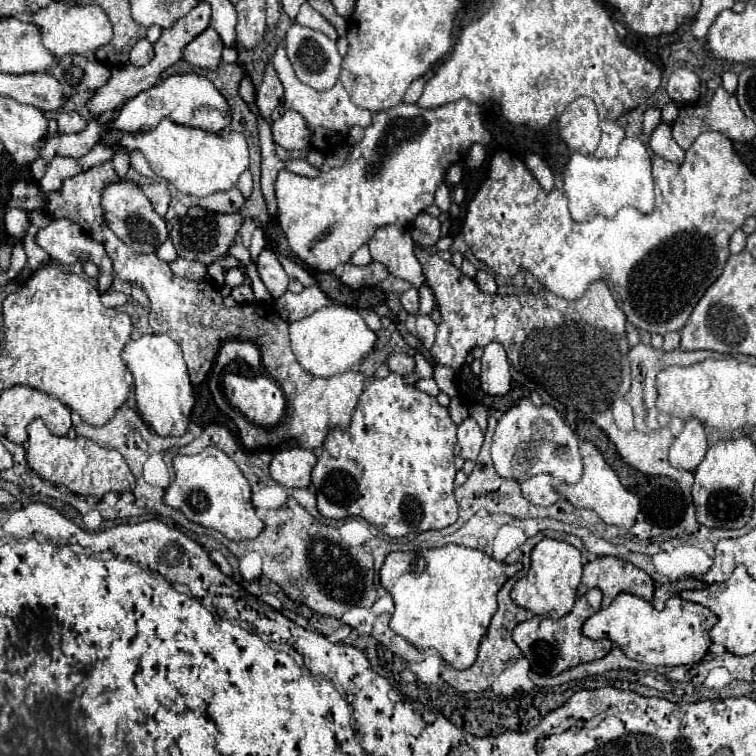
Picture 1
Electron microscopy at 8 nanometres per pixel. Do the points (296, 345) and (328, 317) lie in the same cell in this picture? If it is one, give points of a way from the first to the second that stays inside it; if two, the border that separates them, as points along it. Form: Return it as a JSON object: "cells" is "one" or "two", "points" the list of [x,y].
{"cells":"one","points":[[301,346]]}

